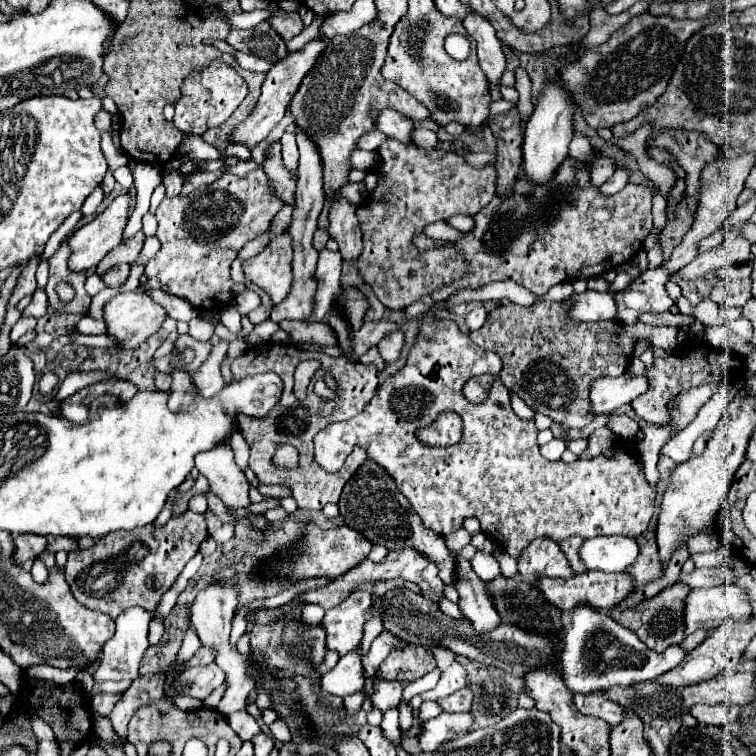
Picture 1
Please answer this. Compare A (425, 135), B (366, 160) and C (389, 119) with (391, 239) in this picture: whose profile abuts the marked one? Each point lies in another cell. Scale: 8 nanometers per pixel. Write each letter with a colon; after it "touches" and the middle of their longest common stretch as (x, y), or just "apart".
A: touches (422, 147)
B: touches (377, 160)
C: touches (399, 141)

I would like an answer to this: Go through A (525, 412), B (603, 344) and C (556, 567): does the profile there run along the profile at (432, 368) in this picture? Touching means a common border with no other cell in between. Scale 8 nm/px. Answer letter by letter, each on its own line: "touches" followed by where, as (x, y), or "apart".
A: touches (515, 412)
B: touches (497, 354)
C: touches (532, 540)

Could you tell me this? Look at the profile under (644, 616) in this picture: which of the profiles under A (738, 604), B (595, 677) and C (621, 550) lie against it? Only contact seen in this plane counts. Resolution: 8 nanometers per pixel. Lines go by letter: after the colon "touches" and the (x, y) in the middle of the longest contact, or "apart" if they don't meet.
A: touches (683, 611)
B: touches (643, 642)
C: apart

